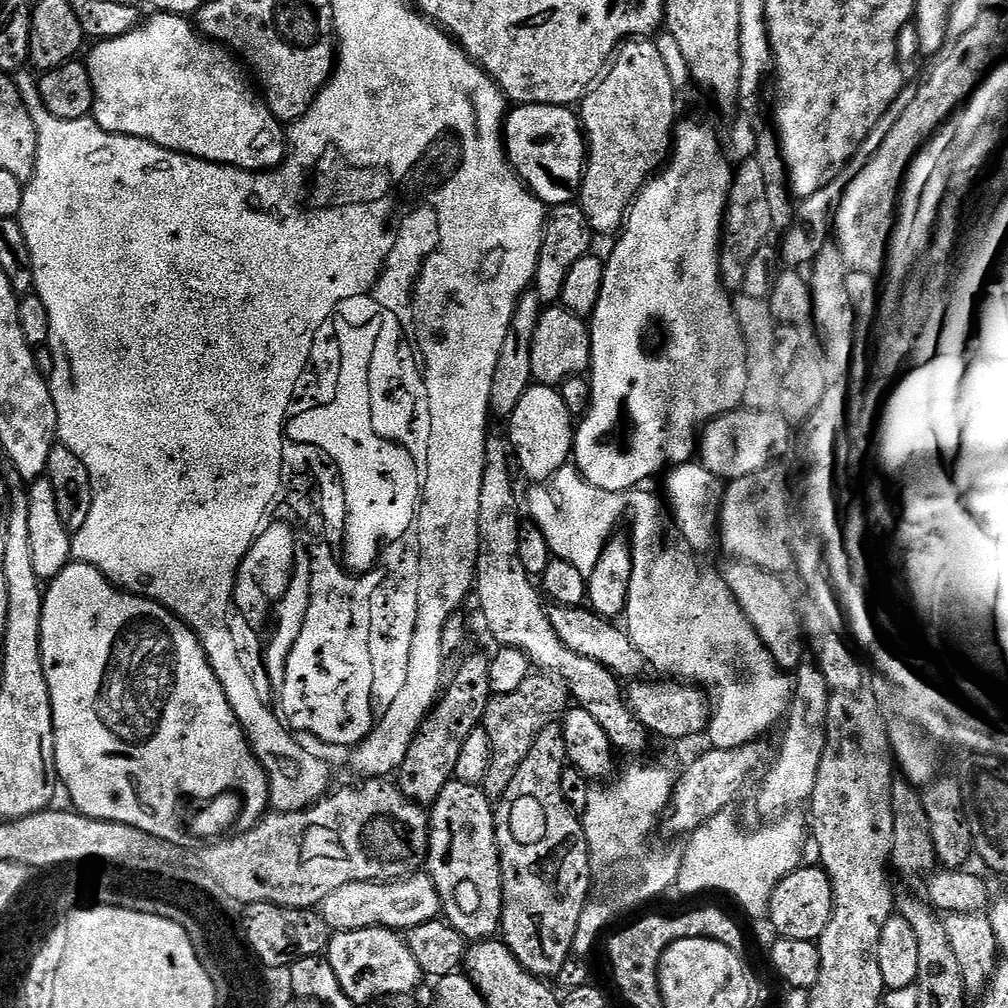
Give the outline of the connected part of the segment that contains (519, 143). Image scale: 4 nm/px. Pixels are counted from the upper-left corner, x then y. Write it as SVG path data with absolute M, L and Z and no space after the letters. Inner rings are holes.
M520 104L516 109L509 111L504 117L502 125L504 147L508 159L516 173L533 192L544 194L547 188L555 184L579 185L584 175L584 162L586 159L586 137L582 131L579 115L572 112L564 104Z

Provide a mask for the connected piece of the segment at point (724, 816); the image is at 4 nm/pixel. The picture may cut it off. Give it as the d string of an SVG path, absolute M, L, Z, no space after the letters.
M723 810L716 816L710 817L699 828L691 829L687 837L688 845L684 848L684 857L678 860L678 867L674 872L674 884L677 889L683 884L700 884L705 890L717 888L720 892L729 892L750 915L763 917L767 913L768 903L777 881L781 880L787 872L793 872L795 868L801 867L800 855L804 852L806 824L796 816L788 816L792 814L784 814L768 822L773 824L768 824L757 832L747 832L746 829L736 825L735 818L729 812Z

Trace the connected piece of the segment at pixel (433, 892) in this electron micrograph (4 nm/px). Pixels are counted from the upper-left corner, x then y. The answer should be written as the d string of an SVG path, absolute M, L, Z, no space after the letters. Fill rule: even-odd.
M420 870L420 872L414 873L413 876L402 877L401 880L352 879L356 878L345 879L343 882L340 882L345 882L345 884L337 883L335 886L332 886L337 886L337 888L329 887L327 889L329 892L325 894L324 901L318 904L318 911L324 917L325 925L332 927L333 924L336 928L348 928L345 932L336 932L333 936L331 933L327 937L326 945L328 944L328 952L326 951L326 958L330 962L330 966L334 970L334 974L338 978L344 993L350 999L355 1000L357 1005L364 1006L368 999L371 1001L377 994L392 994L397 990L412 990L408 988L414 987L422 979L422 973L418 962L414 958L414 954L410 950L407 939L401 933L399 936L398 933L391 932L388 928L350 927L364 922L374 922L376 924L382 922L390 928L407 930L413 928L415 924L437 919L441 915L442 909L440 907L440 899L438 898L438 890L428 876L427 871Z

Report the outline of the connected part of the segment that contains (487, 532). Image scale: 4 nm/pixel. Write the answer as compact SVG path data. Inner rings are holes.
M489 435L484 444L482 494L478 494L480 552L476 555L474 597L480 603L480 612L489 630L503 645L519 650L527 659L529 656L537 669L547 673L558 670L558 675L568 683L571 699L602 726L615 749L640 752L644 748L646 729L632 719L627 699L622 695L622 686L616 682L617 673L611 672L597 660L591 660L589 656L580 655L564 643L550 622L548 608L540 605L541 589L532 585L535 584L533 577L529 576L522 558L518 558L518 530L522 523L519 512L520 508L522 512L522 504L516 501L510 448L505 437L500 436Z

